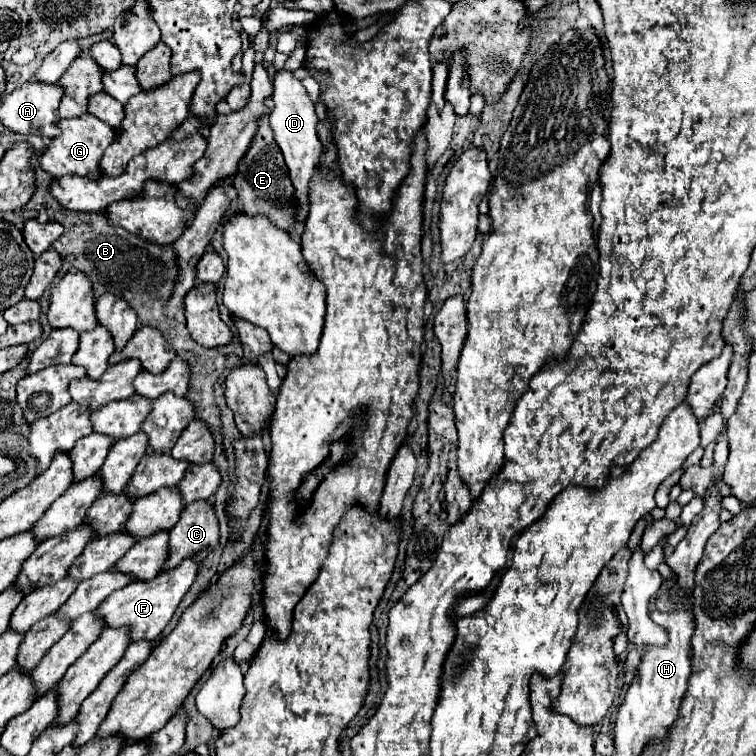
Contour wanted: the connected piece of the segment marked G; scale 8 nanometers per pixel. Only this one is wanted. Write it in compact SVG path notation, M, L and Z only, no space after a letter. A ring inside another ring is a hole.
M84 113L74 119L60 119L58 127L60 127L60 135L54 137L50 141L50 145L44 149L44 153L40 155L40 159L38 159L40 167L46 173L50 173L52 177L62 177L62 175L72 173L72 175L80 175L80 177L88 177L88 179L100 179L102 173L100 173L98 165L100 165L100 159L102 159L106 147L114 139L114 129L90 113Z

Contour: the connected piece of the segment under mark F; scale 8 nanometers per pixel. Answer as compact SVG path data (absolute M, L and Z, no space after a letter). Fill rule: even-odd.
M194 559L182 561L176 569L160 573L156 579L150 583L130 583L120 591L114 591L108 599L104 599L92 613L98 617L104 627L128 627L130 631L130 641L154 641L162 633L162 629L168 625L172 619L178 603L190 589L194 577L198 573L198 563Z

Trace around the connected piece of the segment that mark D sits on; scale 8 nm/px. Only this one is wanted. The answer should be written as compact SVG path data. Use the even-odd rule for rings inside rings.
M278 71L274 77L274 111L270 115L270 125L274 129L274 137L278 147L284 153L288 171L290 171L290 181L294 185L294 197L298 199L298 223L304 223L308 217L308 193L310 193L310 179L316 175L320 167L320 155L322 155L322 143L316 133L316 113L314 113L314 103L310 101L306 89L302 83L290 73L290 71Z

